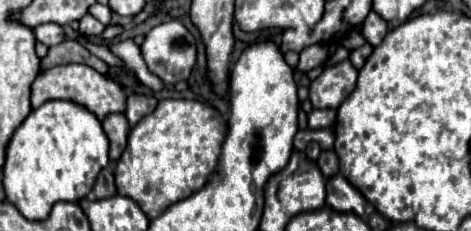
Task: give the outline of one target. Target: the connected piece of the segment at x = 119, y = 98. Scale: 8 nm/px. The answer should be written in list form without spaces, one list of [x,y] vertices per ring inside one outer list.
[[[84,63],[56,65],[52,69],[44,69],[38,73],[38,77],[32,83],[32,107],[36,109],[50,99],[68,99],[80,103],[88,107],[98,119],[104,119],[110,113],[122,113],[126,109],[124,87],[112,75],[102,75]]]

